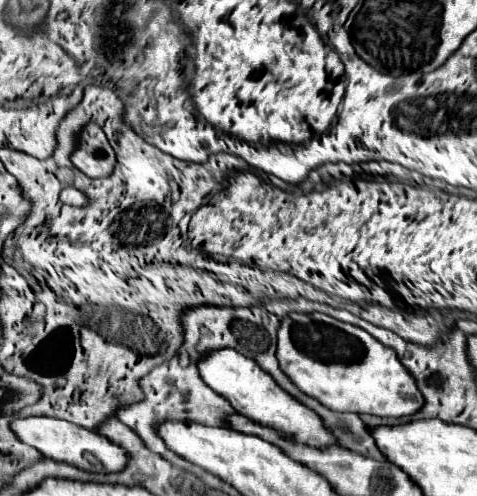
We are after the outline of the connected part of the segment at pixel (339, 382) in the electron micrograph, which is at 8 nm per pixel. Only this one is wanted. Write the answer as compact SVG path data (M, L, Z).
M288 314L278 330L276 356L290 380L330 410L402 418L424 406L414 376L406 372L392 348L380 344L366 330L326 314Z

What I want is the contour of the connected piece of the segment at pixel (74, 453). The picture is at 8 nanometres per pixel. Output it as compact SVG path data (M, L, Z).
M30 416L30 418L16 418L12 420L12 430L16 432L16 436L34 446L36 450L40 450L46 458L56 460L56 462L64 462L70 466L76 466L80 470L86 472L102 472L102 474L112 474L112 472L120 472L128 466L128 452L124 448L120 448L118 444L114 444L112 440L108 440L106 436L82 428L78 424L66 422L66 420L58 420L58 418L48 418L48 416Z

